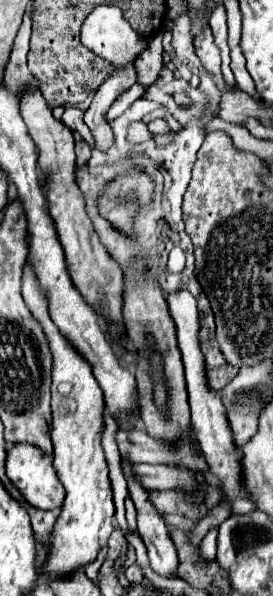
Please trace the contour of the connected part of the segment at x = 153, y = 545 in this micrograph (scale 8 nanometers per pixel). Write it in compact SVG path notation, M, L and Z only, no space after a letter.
M131 471L125 473L129 495L137 507L137 531L147 547L151 569L159 575L177 575L179 557L175 543L171 541L171 533L167 531L161 515L155 511L155 507L149 501L149 493L133 479Z

